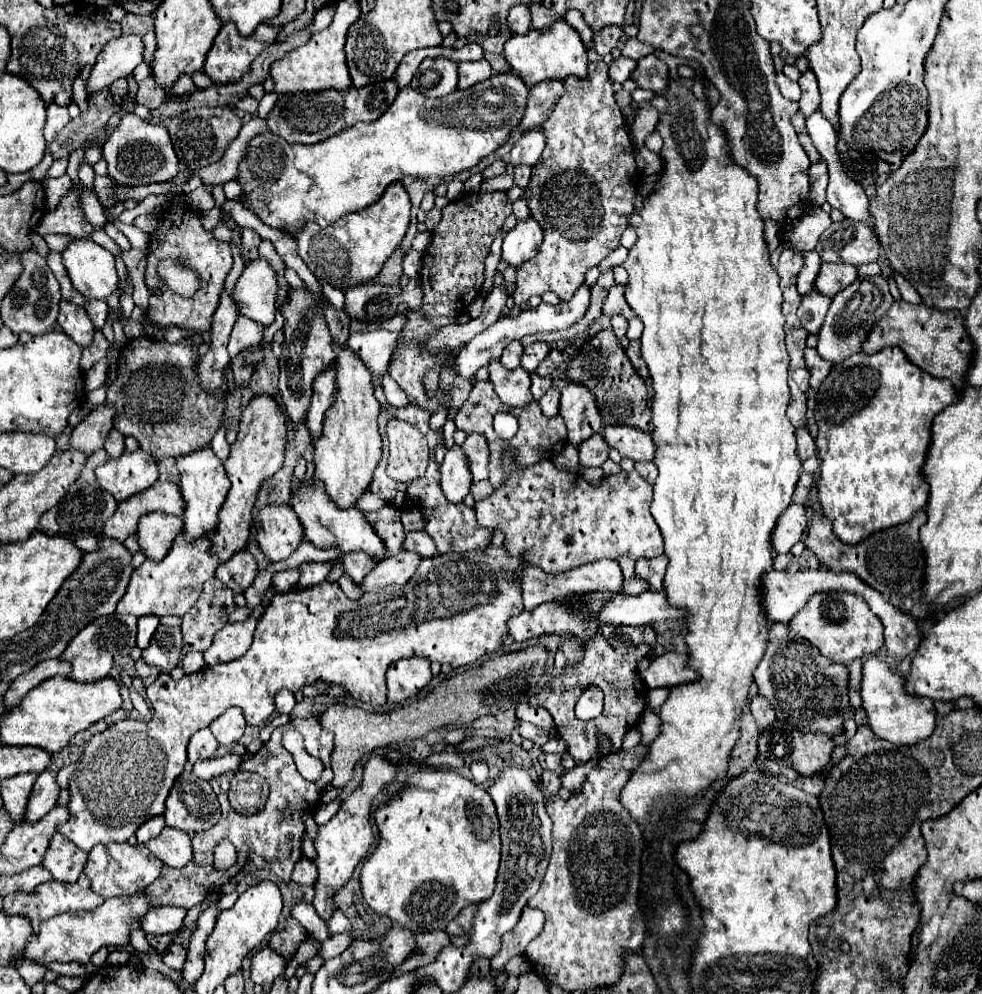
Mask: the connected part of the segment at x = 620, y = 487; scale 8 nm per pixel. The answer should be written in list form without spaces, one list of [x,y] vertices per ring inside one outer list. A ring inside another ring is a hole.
[[[513,450],[503,456],[503,472],[509,476],[507,486],[475,504],[479,524],[505,534],[509,554],[523,554],[529,564],[549,574],[567,572],[601,558],[615,560],[621,554],[633,558],[657,558],[663,554],[661,532],[649,512],[651,482],[639,476],[637,470],[621,470],[593,488],[581,476],[557,470],[549,460],[515,470],[513,456]]]

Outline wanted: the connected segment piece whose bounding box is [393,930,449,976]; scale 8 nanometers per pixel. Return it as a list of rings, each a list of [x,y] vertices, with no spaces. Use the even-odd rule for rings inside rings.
[[[443,930],[419,936],[419,940],[417,940],[417,948],[419,948],[417,956],[411,956],[403,966],[397,968],[397,972],[393,976],[401,976],[405,972],[411,972],[411,970],[423,966],[423,964],[429,964],[433,958],[437,958],[439,950],[443,946],[447,946],[447,944],[449,944],[449,936]]]

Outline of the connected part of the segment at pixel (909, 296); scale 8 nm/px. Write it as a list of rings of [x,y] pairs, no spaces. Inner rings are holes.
[[[895,274],[895,282],[897,282],[899,292],[901,292],[901,298],[903,298],[905,302],[909,302],[909,304],[921,304],[921,302],[923,302],[923,300],[921,300],[921,294],[919,294],[903,276]]]

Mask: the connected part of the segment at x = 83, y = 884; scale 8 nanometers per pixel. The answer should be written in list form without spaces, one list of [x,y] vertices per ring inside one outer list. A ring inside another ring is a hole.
[[[85,874],[79,876],[77,882],[57,882],[57,880],[49,880],[49,882],[43,882],[35,888],[33,894],[25,894],[25,892],[17,892],[17,894],[9,894],[3,898],[5,902],[5,912],[7,914],[21,914],[21,916],[27,916],[33,924],[33,930],[37,932],[39,930],[39,924],[47,918],[53,918],[57,914],[63,914],[63,912],[77,912],[77,910],[91,910],[91,908],[97,908],[103,904],[103,898],[97,896],[91,888],[89,888],[89,878]]]

